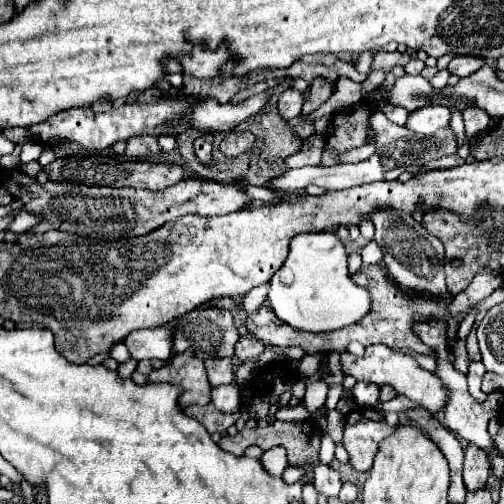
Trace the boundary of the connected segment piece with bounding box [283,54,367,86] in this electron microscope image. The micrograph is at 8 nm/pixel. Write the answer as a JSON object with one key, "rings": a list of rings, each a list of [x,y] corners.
{"rings":[[[313,54],[313,56],[305,56],[301,62],[293,64],[291,68],[285,70],[283,76],[301,76],[303,80],[311,82],[313,78],[327,78],[329,82],[334,86],[339,76],[347,76],[355,82],[361,82],[365,80],[367,76],[365,74],[359,74],[351,62],[345,62],[337,56],[323,56],[323,54]]]}

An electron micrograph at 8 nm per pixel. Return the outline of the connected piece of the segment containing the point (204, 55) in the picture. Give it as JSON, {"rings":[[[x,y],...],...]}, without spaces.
{"rings":[[[195,46],[193,54],[187,58],[179,58],[185,66],[185,72],[197,76],[197,78],[213,78],[219,74],[219,66],[229,60],[229,52],[225,48],[221,50],[205,50],[203,46]]]}

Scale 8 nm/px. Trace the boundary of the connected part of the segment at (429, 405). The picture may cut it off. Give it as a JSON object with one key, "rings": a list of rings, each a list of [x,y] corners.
{"rings":[[[373,344],[373,346],[367,346],[365,348],[365,354],[361,358],[349,354],[349,352],[343,352],[341,354],[341,366],[343,366],[343,372],[347,376],[353,376],[355,380],[365,380],[365,382],[375,382],[379,386],[383,384],[389,384],[397,390],[397,394],[403,394],[419,404],[423,404],[431,414],[437,414],[441,410],[445,410],[447,406],[447,400],[449,400],[449,390],[443,386],[443,382],[423,370],[417,360],[409,354],[403,354],[403,352],[397,352],[385,344]]]}

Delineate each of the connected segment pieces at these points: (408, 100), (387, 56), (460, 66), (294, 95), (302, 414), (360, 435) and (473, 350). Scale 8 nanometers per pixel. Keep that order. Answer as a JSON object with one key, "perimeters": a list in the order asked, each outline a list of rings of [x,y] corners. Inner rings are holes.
{"perimeters":[[[[405,74],[403,78],[395,80],[395,86],[393,86],[391,96],[389,96],[389,102],[405,106],[409,112],[413,112],[419,106],[423,106],[425,100],[429,100],[433,96],[435,96],[433,88],[425,78]]],[[[377,52],[375,54],[375,62],[373,68],[375,70],[383,70],[383,72],[391,72],[395,66],[405,66],[409,62],[409,54],[407,52]]],[[[455,56],[455,58],[449,62],[447,70],[449,70],[453,76],[457,76],[457,78],[465,78],[465,76],[473,74],[475,70],[479,70],[483,64],[485,64],[485,60],[483,60],[483,58],[471,58],[471,56]]],[[[289,88],[281,94],[279,98],[279,114],[285,118],[285,120],[291,120],[291,118],[297,118],[301,116],[301,106],[303,106],[303,96],[301,92],[297,92],[295,88]]],[[[299,404],[299,406],[283,406],[283,408],[277,410],[275,418],[277,420],[287,420],[287,422],[301,422],[301,420],[307,418],[307,410],[305,410],[303,404]]],[[[355,408],[355,410],[365,412],[347,414],[343,446],[349,454],[349,464],[357,472],[369,472],[377,454],[377,444],[383,438],[387,438],[393,432],[393,428],[375,408]]],[[[475,328],[471,330],[471,334],[465,340],[467,344],[467,362],[481,362],[481,354],[479,354],[479,346],[475,340]]]]}

